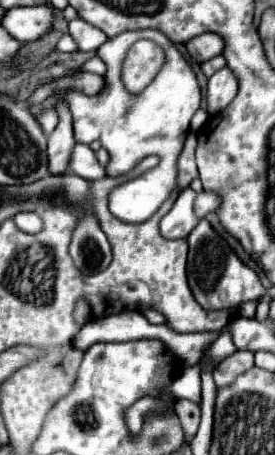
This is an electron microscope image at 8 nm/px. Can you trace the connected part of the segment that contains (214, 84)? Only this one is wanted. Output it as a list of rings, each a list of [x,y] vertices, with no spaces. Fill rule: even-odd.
[[[221,68],[209,78],[207,84],[207,112],[221,112],[237,94],[237,78],[229,68]]]

